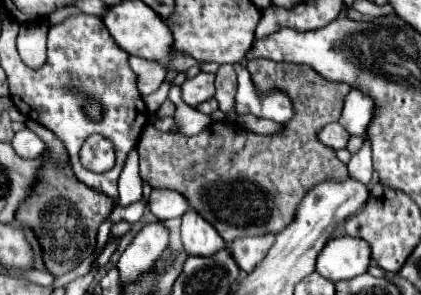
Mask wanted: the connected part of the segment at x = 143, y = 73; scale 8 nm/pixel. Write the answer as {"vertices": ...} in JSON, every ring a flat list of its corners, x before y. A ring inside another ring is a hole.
{"vertices":[[130,57,130,67,138,77,138,89,142,95,150,95,166,79,166,67,160,65,158,61,148,61,142,57]]}

